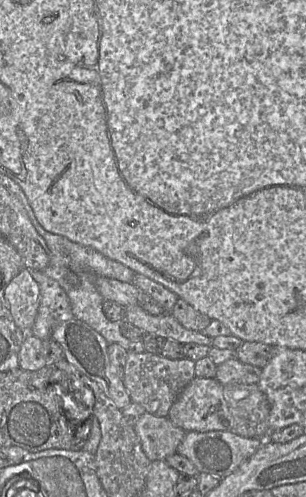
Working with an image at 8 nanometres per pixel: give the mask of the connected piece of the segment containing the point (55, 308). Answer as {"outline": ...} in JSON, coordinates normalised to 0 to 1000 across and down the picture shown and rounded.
{"outline":[[[95,541],[95,547],[131,586],[124,630],[98,672],[131,684],[160,682],[186,652],[242,640],[242,634],[219,592],[186,565],[141,545]]]}

